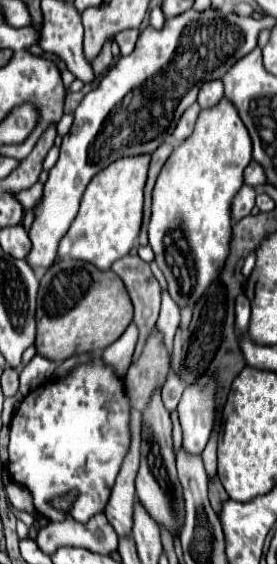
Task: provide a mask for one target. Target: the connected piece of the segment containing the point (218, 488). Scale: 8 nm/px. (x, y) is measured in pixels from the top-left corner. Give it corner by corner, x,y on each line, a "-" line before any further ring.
215,479
215,481
209,481
209,495
211,495
211,505
215,507
215,513
219,515
219,507
223,507
223,501
229,501
229,495
225,493
223,485

